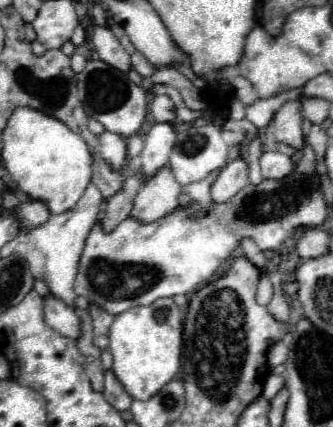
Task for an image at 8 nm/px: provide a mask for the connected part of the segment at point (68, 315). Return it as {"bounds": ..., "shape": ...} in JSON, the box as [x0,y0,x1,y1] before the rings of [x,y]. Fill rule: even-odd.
{"bounds":[45,294,81,340],"shape":[[[53,294],[45,296],[45,322],[67,338],[77,340],[81,336],[81,322],[77,314],[73,312],[73,308],[59,302],[59,298],[55,298]]]}

